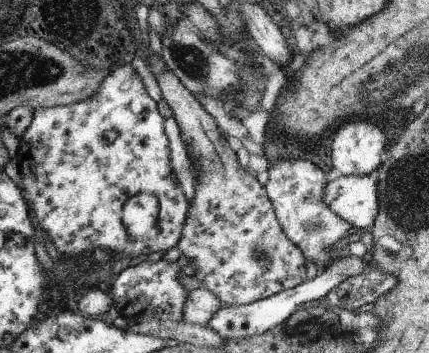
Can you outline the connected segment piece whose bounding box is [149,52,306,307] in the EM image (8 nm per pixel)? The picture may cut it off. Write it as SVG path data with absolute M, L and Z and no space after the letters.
M151 52L149 64L150 70L159 84L159 88L161 89L161 97L165 103L167 103L167 106L170 107L172 118L175 119L177 126L179 127L181 140L184 141L187 156L191 158L191 162L193 162L193 164L195 164L195 168L197 168L197 174L194 175L195 196L193 196L191 204L188 206L188 214L182 229L182 234L179 243L176 245L179 252L181 252L181 261L183 263L187 262L189 264L194 264L194 276L197 280L199 280L199 284L201 284L202 288L209 290L219 300L221 307L237 307L238 305L247 305L256 302L257 300L268 298L269 296L282 292L283 290L294 288L301 282L304 282L306 280L306 276L304 270L305 259L303 254L283 235L283 232L275 219L273 208L271 207L268 197L266 196L265 188L260 186L257 180L250 176L249 173L245 173L243 171L239 174L239 172L237 172L237 167L239 165L236 161L236 154L230 150L224 134L216 126L214 119L198 104L198 101L195 100L194 96L179 83L179 80L177 80L177 78L168 70L167 66L163 64L163 60Z

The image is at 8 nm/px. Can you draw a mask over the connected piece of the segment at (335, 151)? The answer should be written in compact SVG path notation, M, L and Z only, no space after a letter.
M343 124L329 141L331 165L345 177L369 175L381 164L379 153L385 141L383 132L373 124Z

